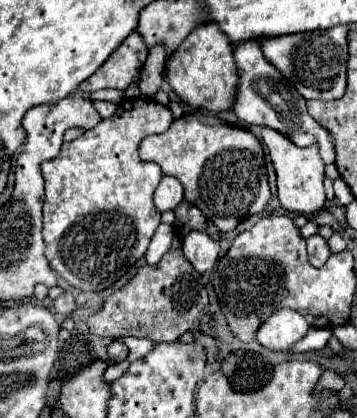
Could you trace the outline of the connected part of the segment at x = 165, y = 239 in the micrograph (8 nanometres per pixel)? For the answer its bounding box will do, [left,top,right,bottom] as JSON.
[145,224,173,264]

